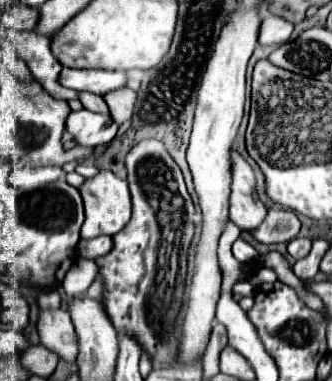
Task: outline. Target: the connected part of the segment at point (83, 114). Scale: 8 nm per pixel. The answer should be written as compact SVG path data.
M89 110L71 112L65 122L65 130L73 136L73 140L79 146L105 146L109 144L117 134L117 124L111 120L111 116L95 114Z

